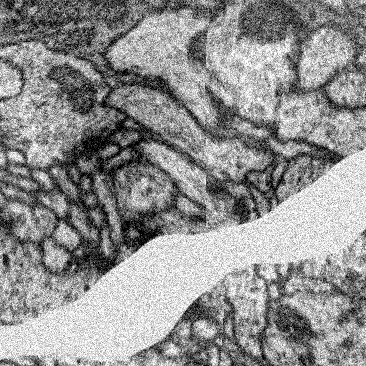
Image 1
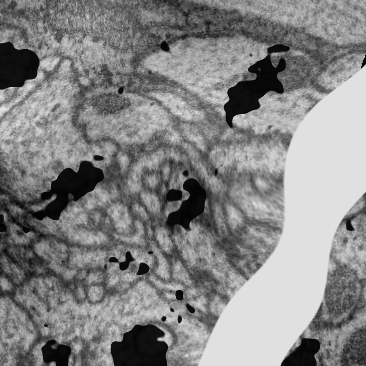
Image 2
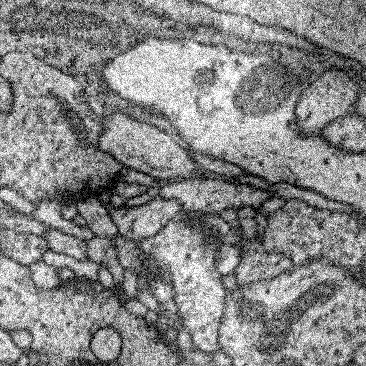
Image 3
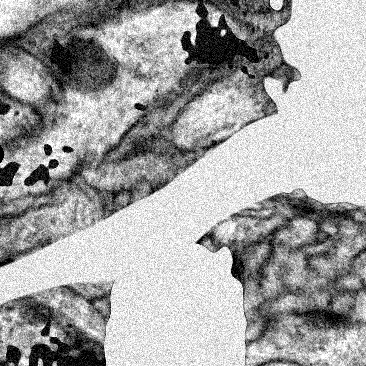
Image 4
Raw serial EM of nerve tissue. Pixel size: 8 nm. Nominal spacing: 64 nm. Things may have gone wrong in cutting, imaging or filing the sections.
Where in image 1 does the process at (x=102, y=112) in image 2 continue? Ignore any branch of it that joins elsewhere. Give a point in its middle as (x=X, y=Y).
(x=156, y=110)

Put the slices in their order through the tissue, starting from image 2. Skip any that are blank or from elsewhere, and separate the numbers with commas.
2, 4, 3, 1

